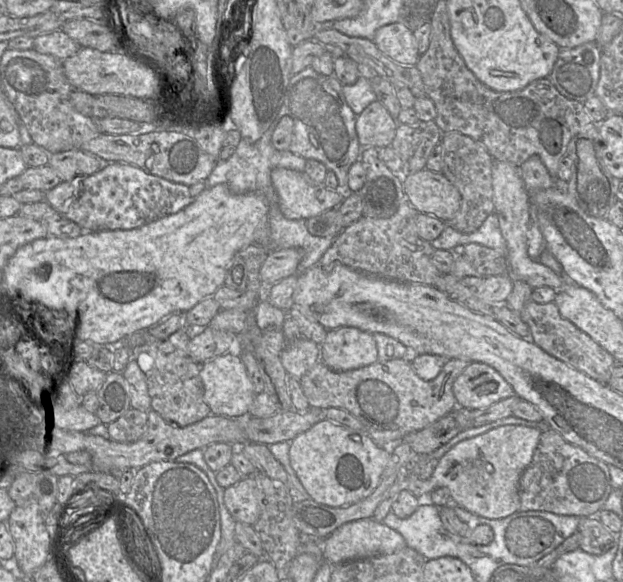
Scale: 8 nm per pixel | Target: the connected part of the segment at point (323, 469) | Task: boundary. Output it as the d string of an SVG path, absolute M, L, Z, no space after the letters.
M323 419L290 442L289 461L306 492L314 501L341 507L368 497L380 483L390 459L390 448L383 448L361 430Z

